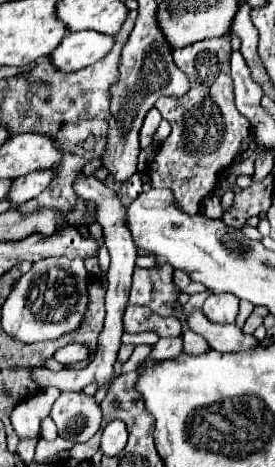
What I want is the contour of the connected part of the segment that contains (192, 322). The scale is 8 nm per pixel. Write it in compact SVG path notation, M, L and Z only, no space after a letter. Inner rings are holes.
M195 311L187 317L191 331L205 337L211 349L227 353L227 351L249 351L259 347L259 341L253 335L243 333L237 325L215 325L205 319L201 311Z

